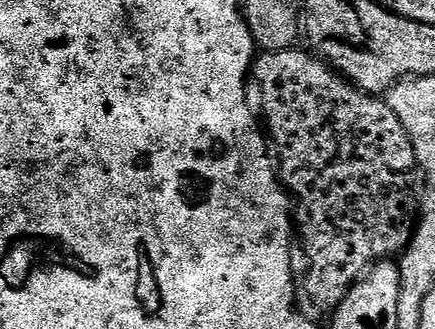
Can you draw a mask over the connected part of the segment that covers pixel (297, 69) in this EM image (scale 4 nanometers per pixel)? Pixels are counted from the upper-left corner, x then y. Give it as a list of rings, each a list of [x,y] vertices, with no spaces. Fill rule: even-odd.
[[[297,50],[267,51],[258,54],[253,64],[251,79],[252,82],[257,82],[257,87],[261,90],[259,111],[263,116],[263,127],[267,132],[268,142],[275,152],[276,170],[279,172],[279,178],[285,190],[289,192],[292,202],[295,204],[295,231],[299,236],[300,254],[301,251],[305,254],[305,276],[302,279],[300,276],[299,279],[300,302],[302,304],[305,302],[306,305],[304,304],[304,306],[310,312],[326,311],[326,313],[332,313],[337,310],[338,305],[343,301],[343,297],[347,297],[349,290],[357,284],[357,280],[374,263],[384,260],[386,257],[400,256],[409,248],[409,242],[413,240],[415,216],[419,210],[415,194],[417,162],[415,161],[415,149],[407,137],[407,129],[403,129],[399,117],[395,117],[395,113],[389,108],[388,102],[384,98],[368,95],[367,92],[354,87],[340,71],[334,71],[328,63],[324,63],[322,59],[317,58],[308,50],[305,50],[306,52]]]

